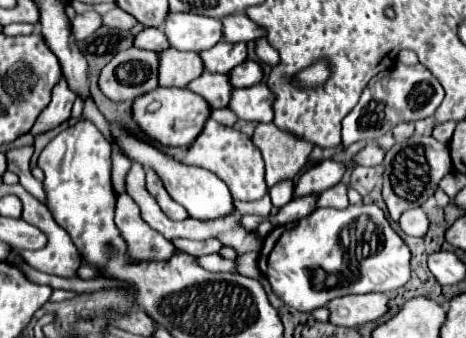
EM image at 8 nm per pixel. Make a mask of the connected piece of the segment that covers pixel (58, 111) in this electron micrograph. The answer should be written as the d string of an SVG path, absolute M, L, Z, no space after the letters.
M62 78L54 88L52 88L52 100L50 104L46 106L46 110L40 114L38 122L32 126L32 134L40 134L40 132L46 132L54 126L58 126L60 122L68 120L70 118L70 110L72 110L72 104L74 104L74 98L76 94L68 88L68 82L66 78Z

